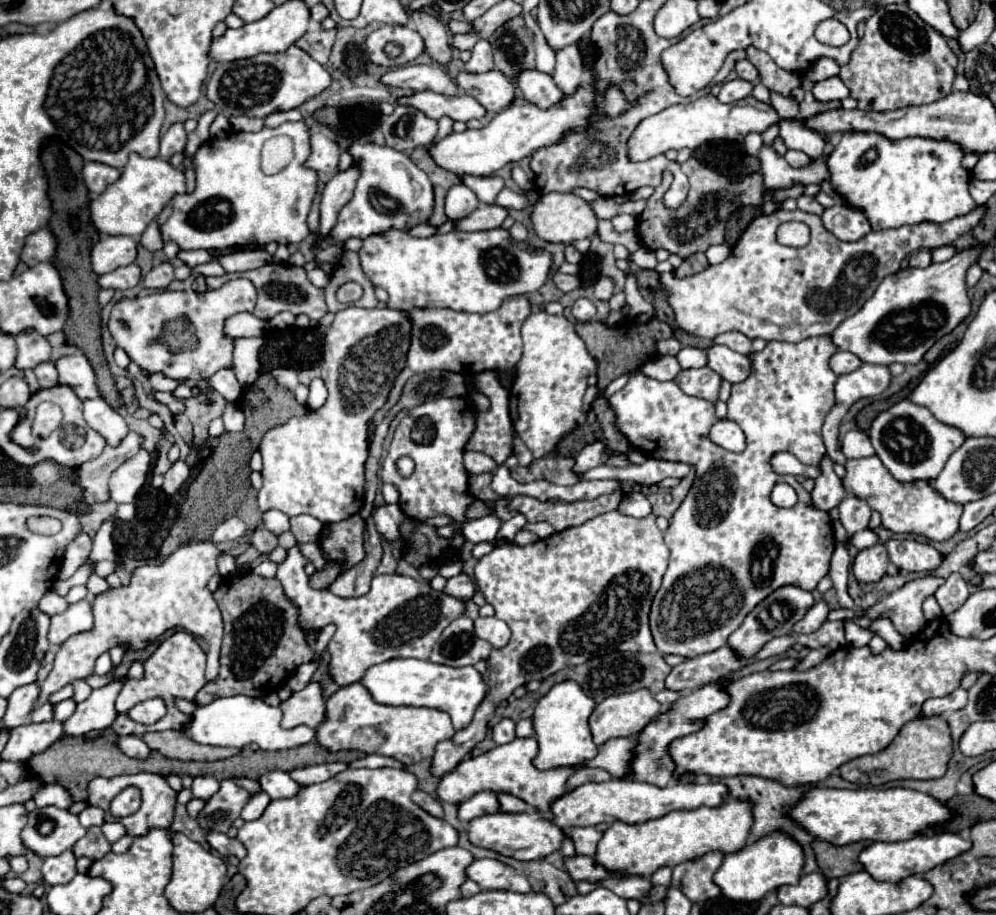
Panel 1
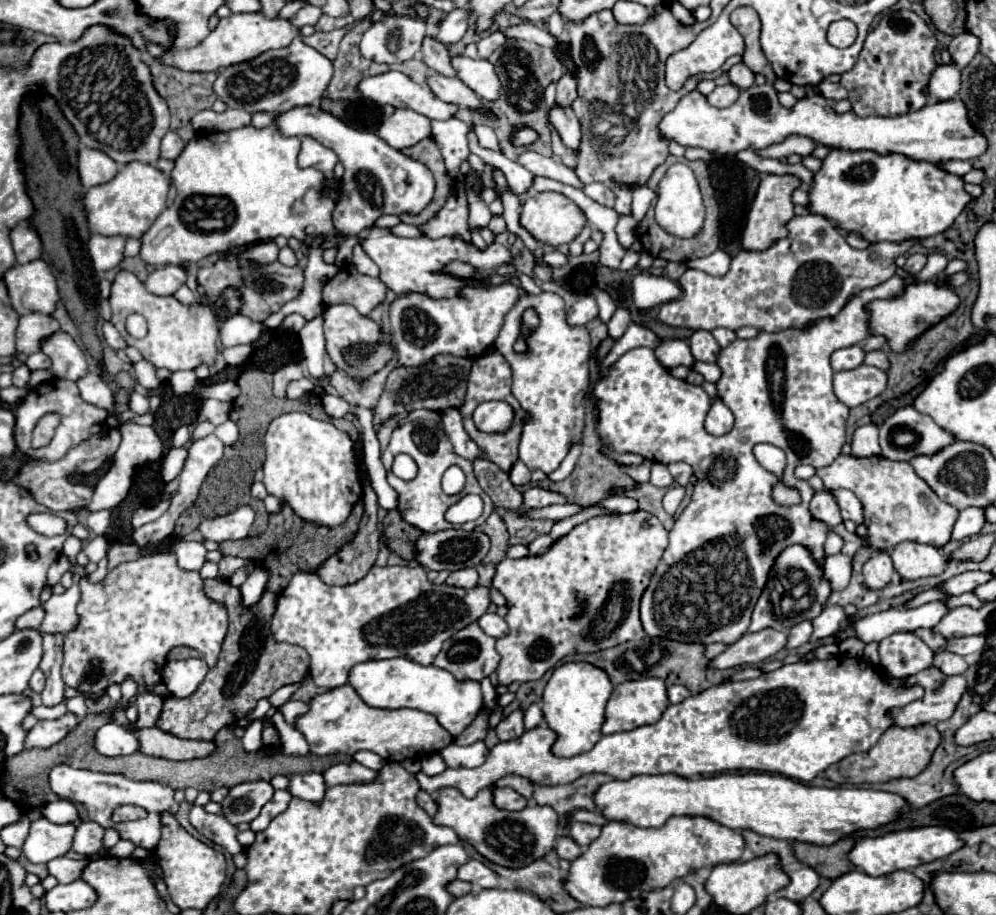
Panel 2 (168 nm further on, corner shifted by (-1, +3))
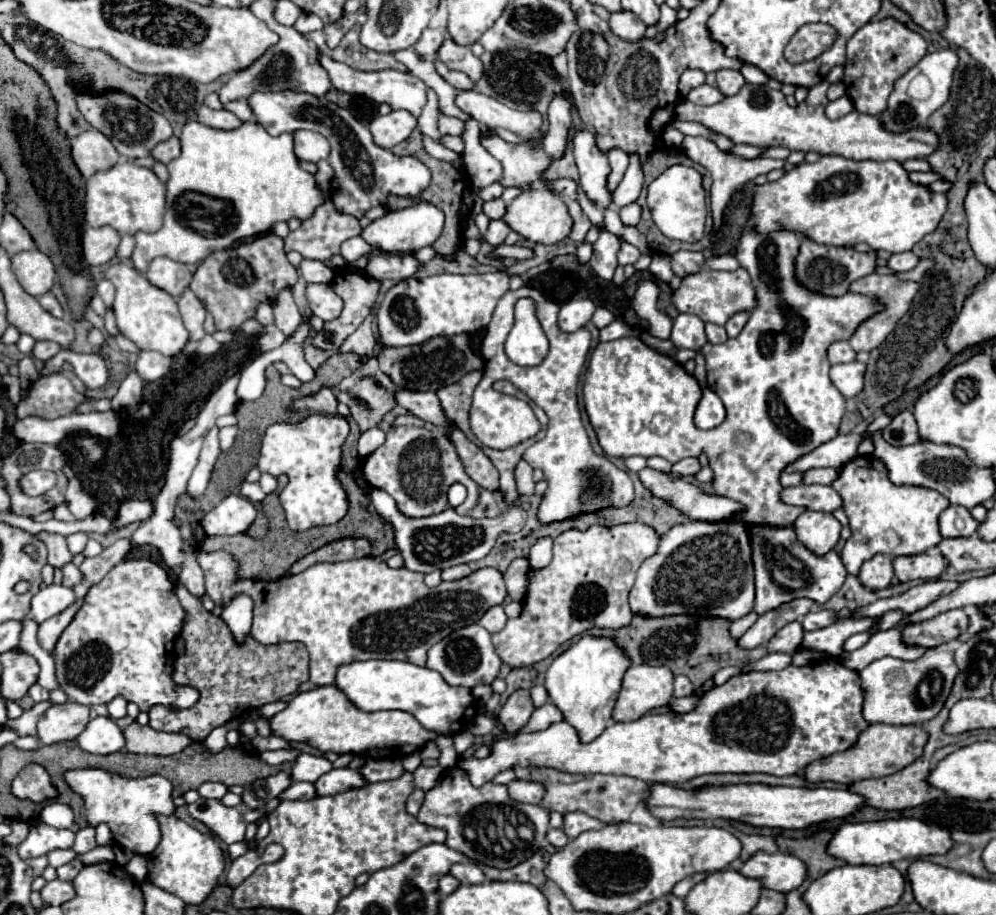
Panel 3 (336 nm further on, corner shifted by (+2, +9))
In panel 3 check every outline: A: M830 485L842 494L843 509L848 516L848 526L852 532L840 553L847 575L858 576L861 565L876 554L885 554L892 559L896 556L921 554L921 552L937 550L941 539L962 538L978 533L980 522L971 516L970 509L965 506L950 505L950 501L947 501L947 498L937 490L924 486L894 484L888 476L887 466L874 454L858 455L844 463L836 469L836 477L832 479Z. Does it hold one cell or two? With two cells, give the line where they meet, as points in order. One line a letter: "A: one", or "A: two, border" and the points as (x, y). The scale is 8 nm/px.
A: two, border (949, 504), (938, 516), (938, 528), (943, 538)

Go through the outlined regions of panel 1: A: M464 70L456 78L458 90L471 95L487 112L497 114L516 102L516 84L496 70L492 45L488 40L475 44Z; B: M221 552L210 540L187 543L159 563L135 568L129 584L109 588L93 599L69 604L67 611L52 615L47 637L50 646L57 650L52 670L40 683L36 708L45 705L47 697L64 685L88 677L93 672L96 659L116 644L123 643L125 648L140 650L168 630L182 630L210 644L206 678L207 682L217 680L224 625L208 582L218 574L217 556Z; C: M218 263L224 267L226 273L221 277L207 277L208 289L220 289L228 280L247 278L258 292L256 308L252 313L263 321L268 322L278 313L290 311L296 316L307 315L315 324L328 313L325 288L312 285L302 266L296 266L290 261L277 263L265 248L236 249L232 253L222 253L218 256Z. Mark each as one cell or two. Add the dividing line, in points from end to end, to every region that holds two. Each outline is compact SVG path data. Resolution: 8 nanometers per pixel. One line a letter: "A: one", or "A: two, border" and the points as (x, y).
A: two, border (495, 69), (492, 68), (484, 72), (473, 73), (463, 70)
B: two, border (91, 599), (93, 625), (90, 630), (73, 634), (57, 649)
C: two, border (273, 260), (256, 268), (241, 272), (226, 272)

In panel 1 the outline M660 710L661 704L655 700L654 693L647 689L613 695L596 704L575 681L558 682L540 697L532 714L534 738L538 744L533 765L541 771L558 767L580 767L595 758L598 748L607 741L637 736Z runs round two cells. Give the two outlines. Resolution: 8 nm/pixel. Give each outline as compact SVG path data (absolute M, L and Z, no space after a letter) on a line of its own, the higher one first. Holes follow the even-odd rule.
M569 680L554 684L547 694L540 697L531 718L538 744L537 756L532 761L536 769L580 767L596 757L598 748L588 725L595 706L595 701L585 694L579 684Z
M638 689L629 693L613 695L601 703L596 704L588 720L588 725L593 741L597 748L611 739L623 738L626 736L637 736L639 731L660 713L661 704L655 700L654 693L647 689Z

